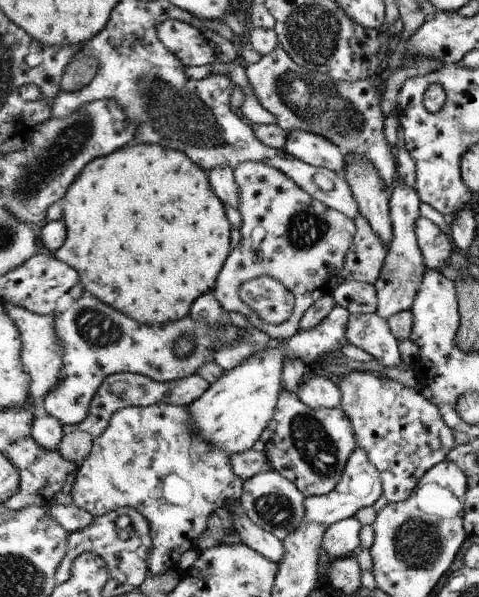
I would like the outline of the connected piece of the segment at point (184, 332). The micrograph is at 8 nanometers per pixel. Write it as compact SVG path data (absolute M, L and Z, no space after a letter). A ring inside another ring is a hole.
M87 291L68 310L54 316L58 337L65 347L65 366L57 387L45 398L45 408L48 414L65 426L77 426L89 418L94 398L109 377L135 373L154 381L169 382L195 375L205 363L213 362L214 349L243 339L246 332L232 324L228 327L208 327L202 322L195 322L190 314L186 319L166 325L141 324ZM181 337L191 339L193 350L190 355L178 357L175 345Z

